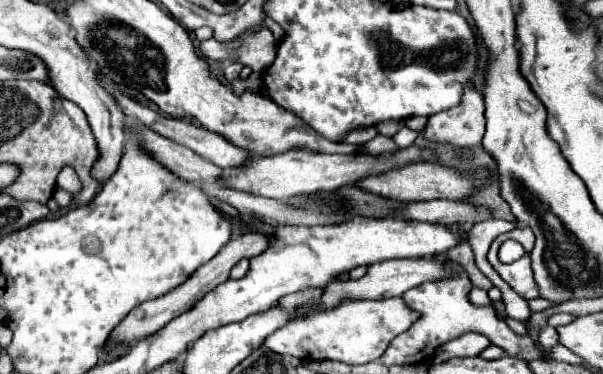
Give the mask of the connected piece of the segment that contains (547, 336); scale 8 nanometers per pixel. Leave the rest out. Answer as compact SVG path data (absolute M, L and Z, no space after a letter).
M544 326L538 334L538 342L544 346L544 348L552 348L558 344L558 332L552 328L552 326Z

